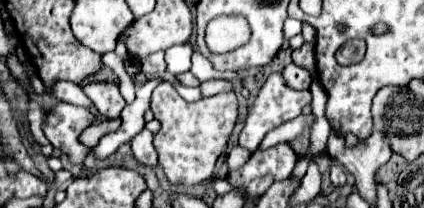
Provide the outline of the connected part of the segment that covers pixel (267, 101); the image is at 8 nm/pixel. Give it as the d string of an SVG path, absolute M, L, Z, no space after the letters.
M272 73L264 85L260 87L258 91L258 97L254 99L252 107L248 109L248 117L244 121L244 129L240 133L240 147L248 149L248 151L256 151L264 139L264 135L268 131L272 131L274 127L282 125L284 121L290 121L294 117L298 117L302 113L302 109L306 105L310 105L312 101L312 95L310 95L310 89L292 89L286 81L284 81L284 75L282 73Z

